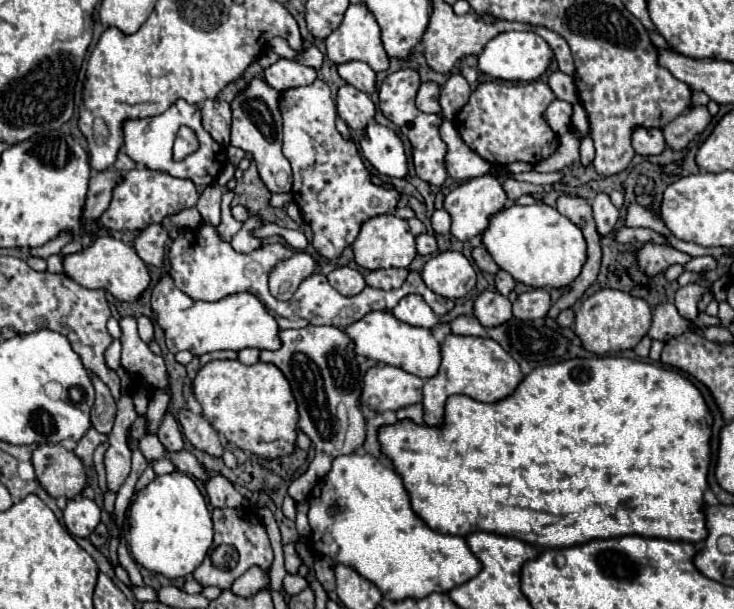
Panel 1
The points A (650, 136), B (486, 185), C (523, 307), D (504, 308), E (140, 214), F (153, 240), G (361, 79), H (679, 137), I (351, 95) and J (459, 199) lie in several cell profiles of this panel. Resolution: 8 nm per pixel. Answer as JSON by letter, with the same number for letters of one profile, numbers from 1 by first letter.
{"A":1,"B":2,"C":3,"D":4,"E":5,"F":6,"G":7,"H":8,"I":9,"J":2}

